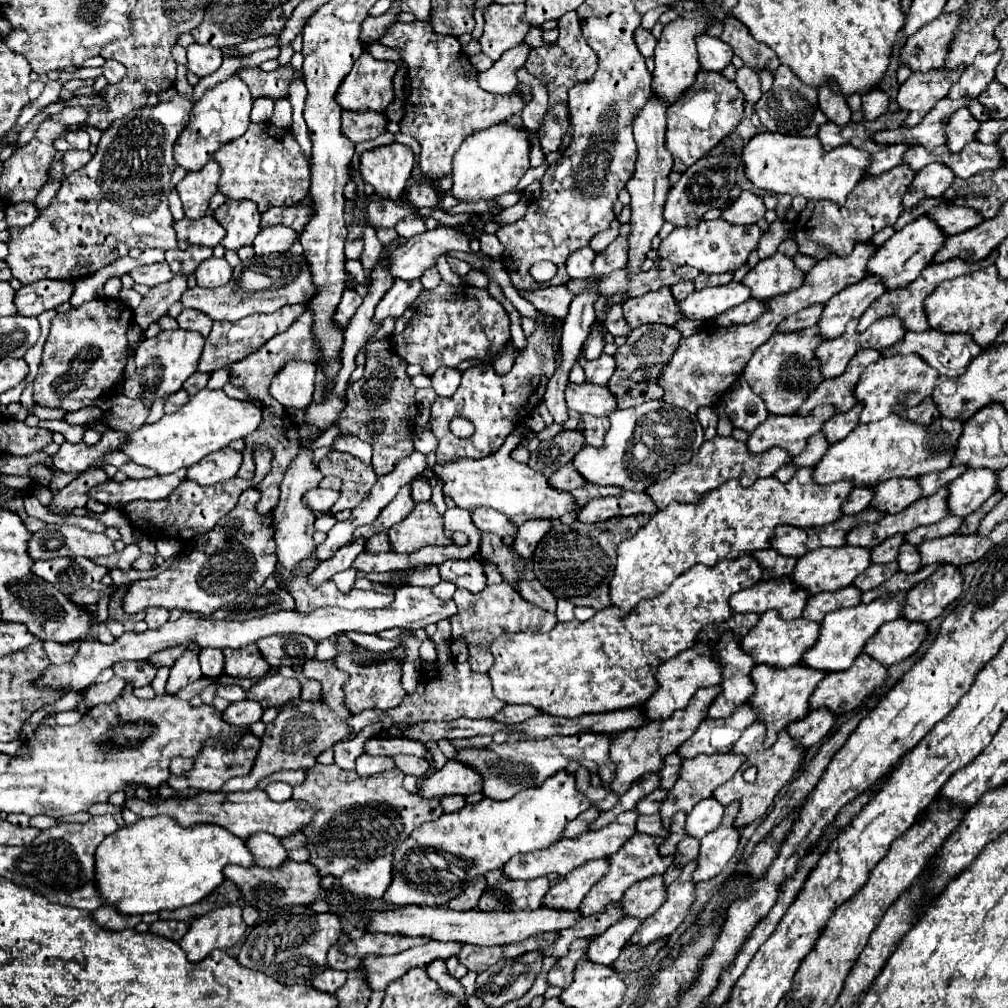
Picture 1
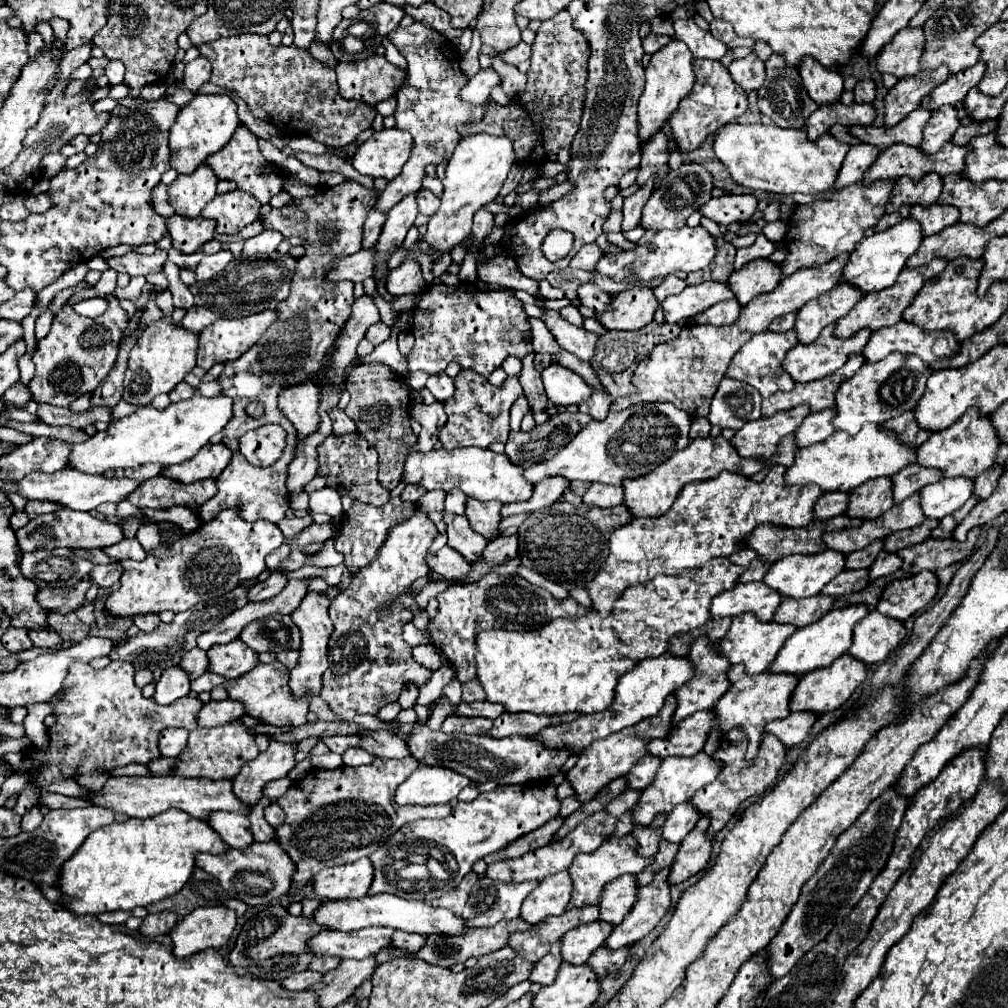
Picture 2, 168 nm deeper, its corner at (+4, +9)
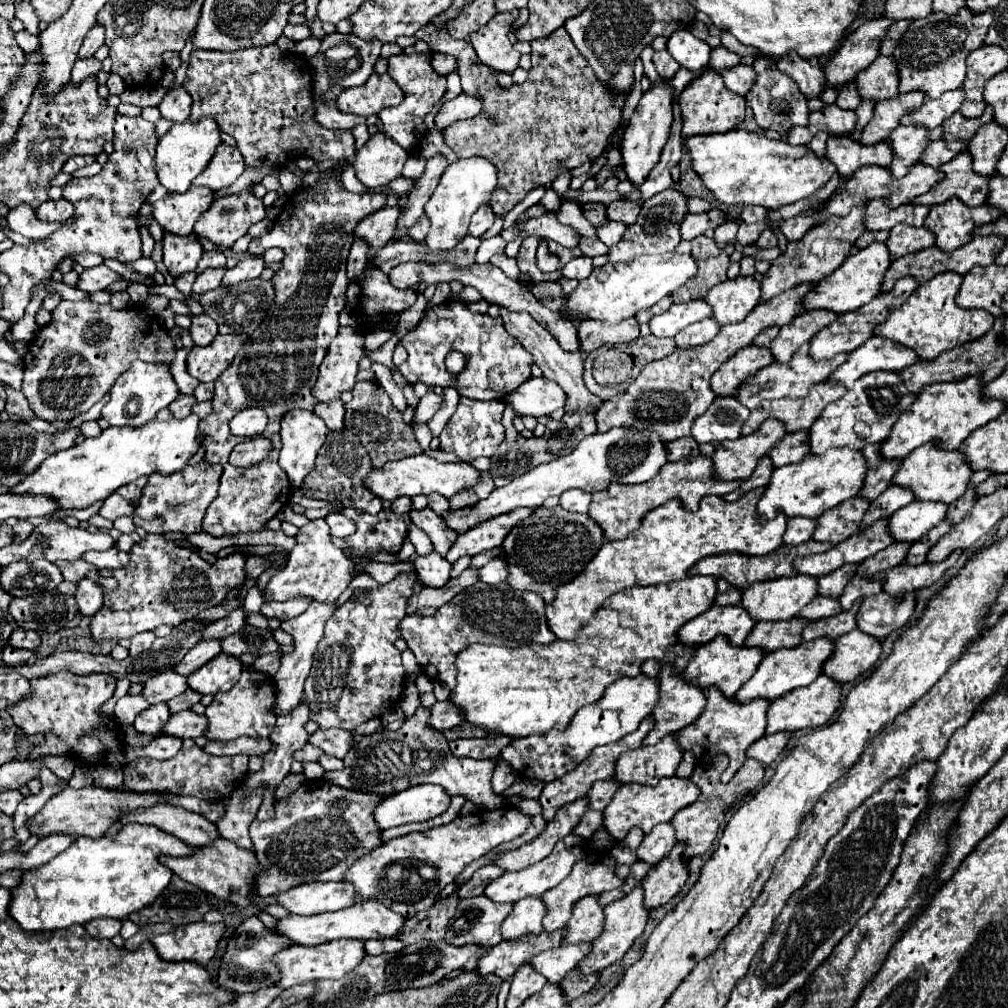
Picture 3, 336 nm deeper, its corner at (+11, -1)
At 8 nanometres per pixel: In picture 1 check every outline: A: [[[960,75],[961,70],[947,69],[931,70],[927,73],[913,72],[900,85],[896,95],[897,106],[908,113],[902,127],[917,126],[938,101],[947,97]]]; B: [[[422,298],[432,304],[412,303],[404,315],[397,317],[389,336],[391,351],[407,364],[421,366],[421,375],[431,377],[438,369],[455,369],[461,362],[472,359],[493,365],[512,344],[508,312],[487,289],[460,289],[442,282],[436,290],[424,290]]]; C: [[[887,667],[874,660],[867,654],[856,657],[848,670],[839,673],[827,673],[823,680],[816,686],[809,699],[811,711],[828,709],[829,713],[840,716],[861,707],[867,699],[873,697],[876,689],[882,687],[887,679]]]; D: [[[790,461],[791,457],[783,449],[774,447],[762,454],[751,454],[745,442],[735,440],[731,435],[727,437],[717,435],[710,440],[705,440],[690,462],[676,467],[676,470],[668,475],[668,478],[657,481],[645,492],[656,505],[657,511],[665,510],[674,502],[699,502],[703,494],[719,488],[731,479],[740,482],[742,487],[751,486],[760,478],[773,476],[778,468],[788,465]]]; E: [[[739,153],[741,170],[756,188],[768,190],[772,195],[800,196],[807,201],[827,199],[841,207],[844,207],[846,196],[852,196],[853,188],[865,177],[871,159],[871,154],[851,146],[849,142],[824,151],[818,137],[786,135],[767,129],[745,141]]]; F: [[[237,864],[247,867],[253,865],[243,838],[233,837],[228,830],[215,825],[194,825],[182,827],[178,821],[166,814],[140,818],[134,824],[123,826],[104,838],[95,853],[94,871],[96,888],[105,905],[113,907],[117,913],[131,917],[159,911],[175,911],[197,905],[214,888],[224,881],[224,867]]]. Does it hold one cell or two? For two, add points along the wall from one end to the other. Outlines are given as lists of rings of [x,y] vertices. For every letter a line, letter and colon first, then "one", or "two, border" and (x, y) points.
A: one
B: one
C: one
D: one
E: one
F: one

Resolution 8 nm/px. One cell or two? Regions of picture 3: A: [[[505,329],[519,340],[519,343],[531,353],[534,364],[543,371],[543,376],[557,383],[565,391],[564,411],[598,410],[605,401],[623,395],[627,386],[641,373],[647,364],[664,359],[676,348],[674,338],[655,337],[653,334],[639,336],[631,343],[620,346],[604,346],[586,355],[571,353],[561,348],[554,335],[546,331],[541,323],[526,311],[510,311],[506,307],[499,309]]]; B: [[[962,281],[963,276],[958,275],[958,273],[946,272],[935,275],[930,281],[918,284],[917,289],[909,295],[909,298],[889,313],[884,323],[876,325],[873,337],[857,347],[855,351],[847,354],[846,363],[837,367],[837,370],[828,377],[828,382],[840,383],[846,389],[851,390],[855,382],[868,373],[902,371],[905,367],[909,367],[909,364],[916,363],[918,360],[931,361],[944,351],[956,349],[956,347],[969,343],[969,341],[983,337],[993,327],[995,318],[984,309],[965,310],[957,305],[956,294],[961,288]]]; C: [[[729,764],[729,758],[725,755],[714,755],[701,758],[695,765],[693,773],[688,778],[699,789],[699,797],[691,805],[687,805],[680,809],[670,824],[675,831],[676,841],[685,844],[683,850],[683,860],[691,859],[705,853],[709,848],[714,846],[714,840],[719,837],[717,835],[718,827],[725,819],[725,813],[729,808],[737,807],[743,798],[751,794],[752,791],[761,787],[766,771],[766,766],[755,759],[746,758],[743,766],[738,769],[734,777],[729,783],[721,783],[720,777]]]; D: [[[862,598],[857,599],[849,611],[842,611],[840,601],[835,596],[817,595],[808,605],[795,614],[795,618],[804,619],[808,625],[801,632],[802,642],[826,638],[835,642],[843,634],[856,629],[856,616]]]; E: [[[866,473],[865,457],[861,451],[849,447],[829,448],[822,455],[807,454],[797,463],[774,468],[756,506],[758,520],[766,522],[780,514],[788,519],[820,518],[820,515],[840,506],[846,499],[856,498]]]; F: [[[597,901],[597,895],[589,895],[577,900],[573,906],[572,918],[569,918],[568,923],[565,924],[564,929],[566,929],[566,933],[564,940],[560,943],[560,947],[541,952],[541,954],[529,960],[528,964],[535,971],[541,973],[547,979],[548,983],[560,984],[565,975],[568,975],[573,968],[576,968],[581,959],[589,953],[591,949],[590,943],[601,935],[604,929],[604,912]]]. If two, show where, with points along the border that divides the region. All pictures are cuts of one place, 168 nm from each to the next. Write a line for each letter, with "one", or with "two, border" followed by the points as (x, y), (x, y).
A: two, border (585, 355), (583, 358), (584, 385), (604, 401)
B: two, border (874, 336), (882, 336), (907, 346), (918, 359)
C: one
D: two, border (840, 612), (833, 616), (808, 622)
E: one
F: two, border (589, 944), (587, 942), (576, 942), (560, 945)

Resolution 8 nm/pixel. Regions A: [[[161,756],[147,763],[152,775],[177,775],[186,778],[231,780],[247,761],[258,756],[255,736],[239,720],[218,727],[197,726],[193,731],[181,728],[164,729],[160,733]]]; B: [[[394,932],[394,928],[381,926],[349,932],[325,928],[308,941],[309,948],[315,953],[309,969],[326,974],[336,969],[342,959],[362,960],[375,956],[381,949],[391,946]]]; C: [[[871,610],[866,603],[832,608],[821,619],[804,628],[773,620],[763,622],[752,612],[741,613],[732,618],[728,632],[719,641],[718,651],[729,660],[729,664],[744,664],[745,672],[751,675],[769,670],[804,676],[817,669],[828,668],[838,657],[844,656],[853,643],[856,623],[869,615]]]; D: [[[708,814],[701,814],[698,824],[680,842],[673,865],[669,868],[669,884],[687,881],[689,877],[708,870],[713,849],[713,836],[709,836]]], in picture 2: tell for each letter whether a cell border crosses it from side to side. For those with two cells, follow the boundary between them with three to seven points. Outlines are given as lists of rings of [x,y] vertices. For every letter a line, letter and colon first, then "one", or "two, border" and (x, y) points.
A: two, border (189, 731), (186, 744), (178, 756), (161, 756)
B: two, border (315, 956), (334, 955), (341, 959)
C: two, border (797, 628), (777, 651), (768, 666), (769, 669)
D: one

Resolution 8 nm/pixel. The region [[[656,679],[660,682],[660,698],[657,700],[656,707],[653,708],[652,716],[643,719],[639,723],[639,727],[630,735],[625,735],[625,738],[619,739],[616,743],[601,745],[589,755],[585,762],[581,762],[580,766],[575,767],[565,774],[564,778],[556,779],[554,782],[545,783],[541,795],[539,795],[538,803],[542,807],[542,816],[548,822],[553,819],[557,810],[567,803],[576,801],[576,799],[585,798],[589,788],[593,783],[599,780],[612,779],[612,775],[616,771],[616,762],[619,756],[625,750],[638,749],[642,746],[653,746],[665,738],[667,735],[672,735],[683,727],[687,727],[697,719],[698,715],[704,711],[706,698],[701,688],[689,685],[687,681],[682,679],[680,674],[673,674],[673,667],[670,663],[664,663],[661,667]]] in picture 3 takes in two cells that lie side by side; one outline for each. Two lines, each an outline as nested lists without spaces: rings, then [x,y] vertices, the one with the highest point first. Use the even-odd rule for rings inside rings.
[[[664,663],[660,670],[656,677],[660,682],[660,698],[652,711],[654,725],[644,738],[642,746],[656,745],[659,740],[667,735],[672,735],[683,727],[687,727],[687,725],[693,723],[694,719],[697,719],[698,715],[701,715],[706,705],[706,698],[702,689],[689,685],[687,681],[682,679],[680,674],[674,675],[672,664]]]
[[[652,716],[643,719],[639,723],[639,727],[633,731],[630,735],[625,735],[625,738],[619,739],[616,743],[610,743],[606,745],[601,745],[596,748],[589,755],[588,759],[585,759],[585,762],[581,762],[580,766],[575,767],[569,771],[569,774],[565,774],[564,778],[556,779],[554,782],[545,783],[541,795],[539,795],[538,803],[542,807],[542,816],[548,822],[553,819],[557,810],[560,810],[562,806],[565,806],[567,803],[576,801],[576,799],[585,798],[585,794],[588,793],[589,788],[592,787],[593,783],[596,783],[599,780],[612,779],[612,775],[616,771],[616,762],[619,756],[623,754],[625,750],[638,749],[642,747],[642,742],[644,738],[652,730],[654,725],[654,719]]]

